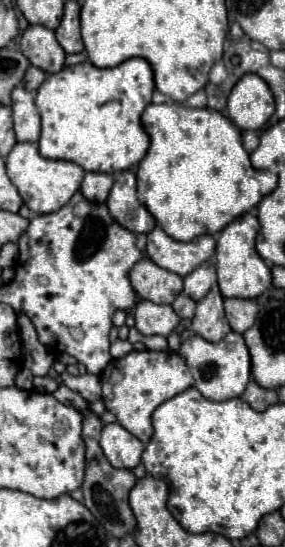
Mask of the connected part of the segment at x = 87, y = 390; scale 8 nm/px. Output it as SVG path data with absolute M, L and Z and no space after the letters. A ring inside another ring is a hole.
M62 373L60 375L62 383L68 385L70 389L78 391L82 397L86 397L88 403L92 401L98 401L102 397L102 389L100 389L100 377L98 375L92 375L92 373L86 373L86 375L78 375L78 377L72 377L68 373Z

